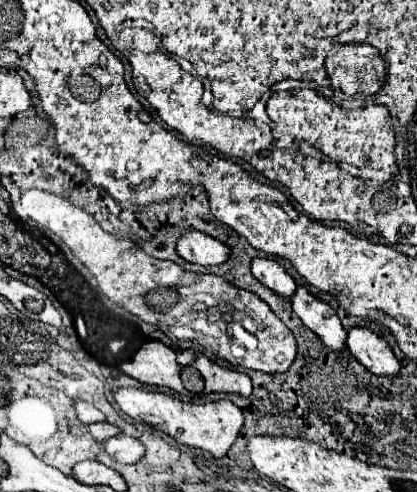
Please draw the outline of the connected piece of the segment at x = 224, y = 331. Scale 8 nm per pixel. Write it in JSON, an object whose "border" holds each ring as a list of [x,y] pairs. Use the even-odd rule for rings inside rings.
{"border":[[[29,189],[21,195],[21,217],[51,229],[95,275],[101,291],[111,301],[125,307],[145,323],[159,327],[173,341],[197,341],[211,355],[263,373],[283,373],[293,363],[297,355],[295,337],[259,295],[235,287],[219,275],[199,275],[185,271],[173,261],[153,259],[151,255],[145,255],[145,251],[141,251],[141,247],[137,247],[133,241],[117,239],[103,231],[93,215],[89,215],[85,209],[75,207],[69,199],[43,189]],[[237,323],[257,337],[257,347],[247,351],[247,355],[241,359],[235,359],[231,353],[231,345],[235,341],[233,325]]]}

